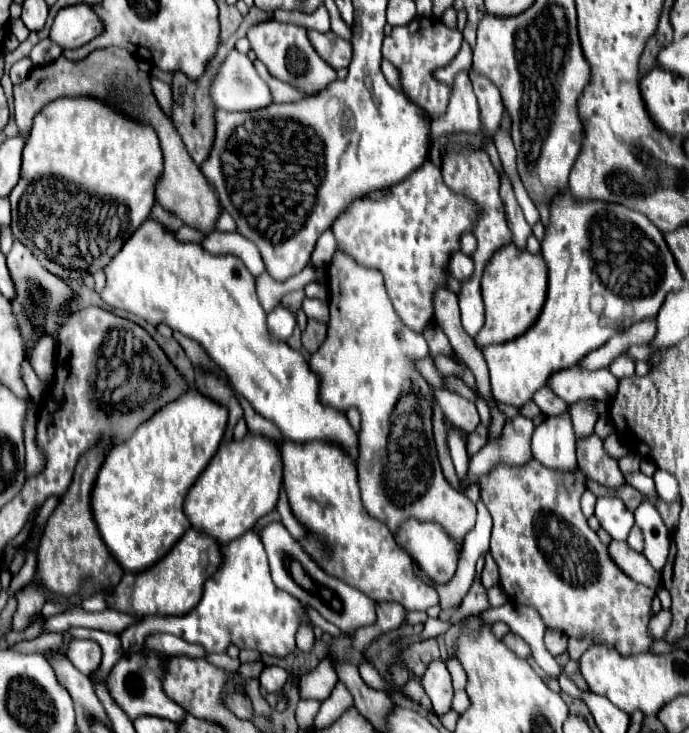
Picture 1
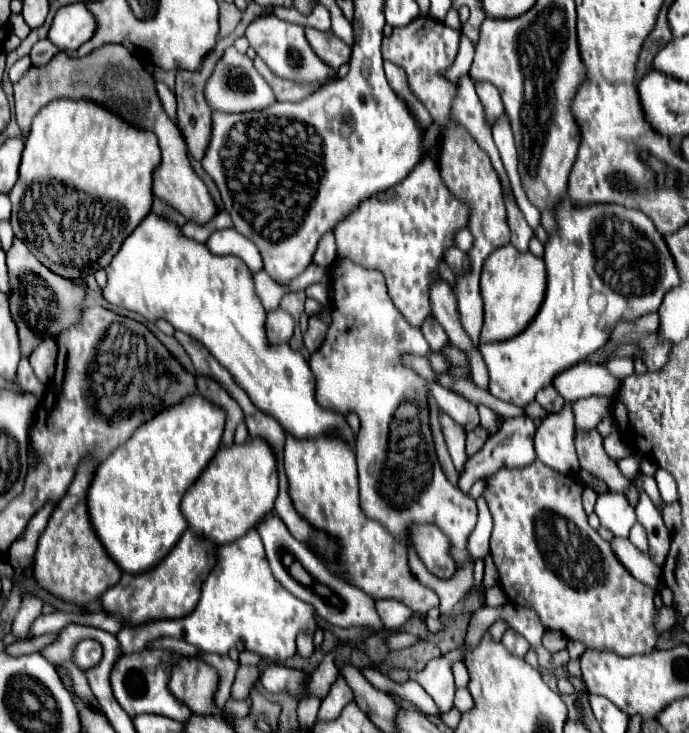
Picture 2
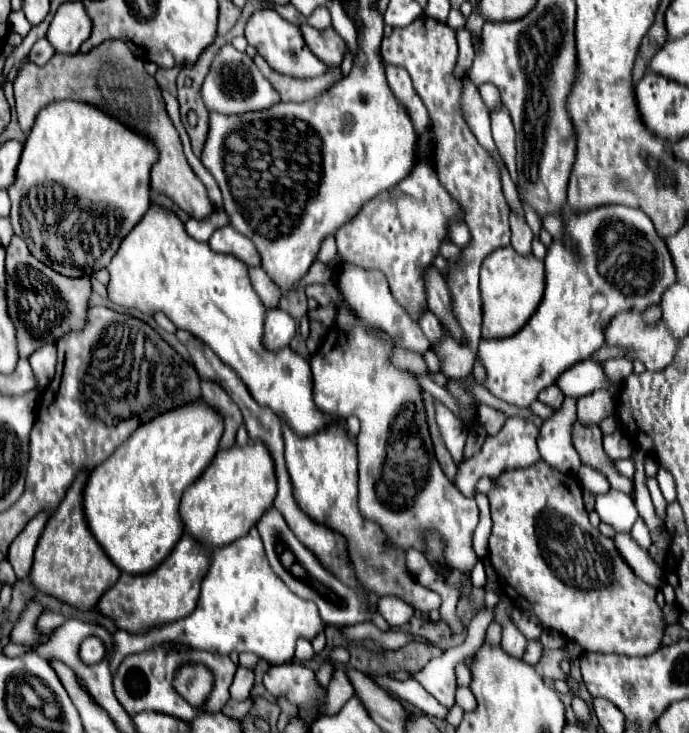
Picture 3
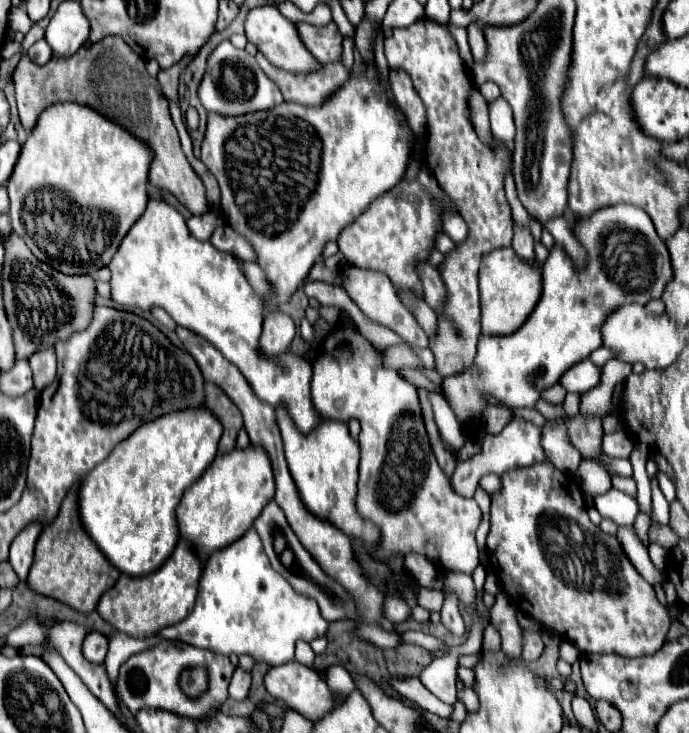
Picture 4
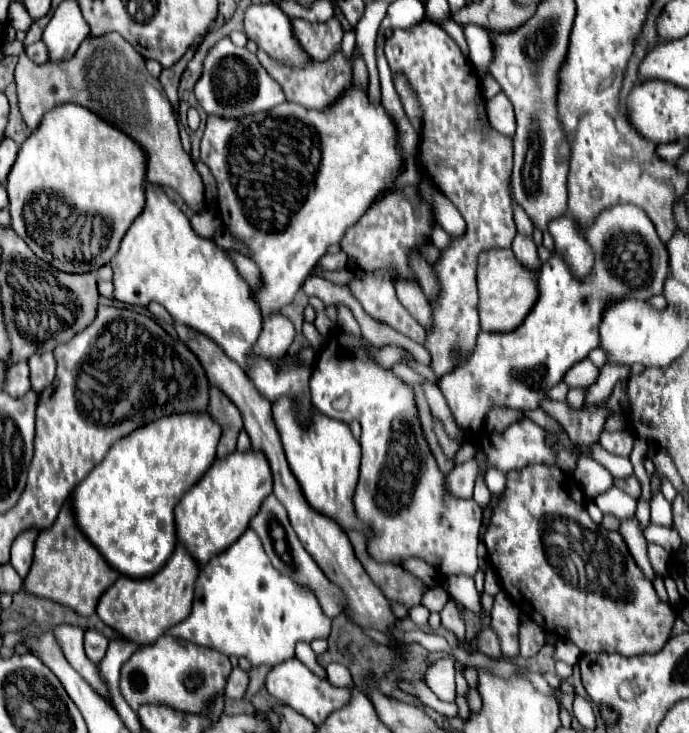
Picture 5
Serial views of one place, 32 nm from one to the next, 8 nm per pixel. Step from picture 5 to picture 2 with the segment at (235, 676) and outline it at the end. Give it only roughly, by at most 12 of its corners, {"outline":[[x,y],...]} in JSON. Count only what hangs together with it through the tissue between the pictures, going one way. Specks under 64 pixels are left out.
{"outline":[[240,666],[231,688],[234,698],[248,698],[258,680],[258,666]]}

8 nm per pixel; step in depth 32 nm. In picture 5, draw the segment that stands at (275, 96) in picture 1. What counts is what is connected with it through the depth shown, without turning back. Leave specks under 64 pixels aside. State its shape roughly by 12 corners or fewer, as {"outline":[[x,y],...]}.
{"outline":[[258,50],[288,102],[324,108],[353,81],[353,63],[338,52],[328,62],[286,68]]}

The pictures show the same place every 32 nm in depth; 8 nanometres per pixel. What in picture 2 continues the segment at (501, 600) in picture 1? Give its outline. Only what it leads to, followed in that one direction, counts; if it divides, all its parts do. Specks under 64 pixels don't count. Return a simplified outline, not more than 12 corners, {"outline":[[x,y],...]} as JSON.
{"outline":[[500,586],[486,590],[486,606],[502,606],[508,598]]}

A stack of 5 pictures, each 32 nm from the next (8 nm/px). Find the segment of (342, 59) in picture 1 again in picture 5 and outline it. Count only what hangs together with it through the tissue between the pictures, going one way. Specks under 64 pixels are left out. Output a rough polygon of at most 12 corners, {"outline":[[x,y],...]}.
{"outline":[[292,20],[302,48],[314,60],[328,60],[340,50],[342,26]]}

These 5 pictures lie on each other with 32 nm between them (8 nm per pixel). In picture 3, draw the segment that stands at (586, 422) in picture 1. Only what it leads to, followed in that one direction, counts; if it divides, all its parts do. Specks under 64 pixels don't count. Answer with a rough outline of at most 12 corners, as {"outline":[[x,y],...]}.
{"outline":[[606,390],[576,400],[580,424],[600,424],[614,414]]}

